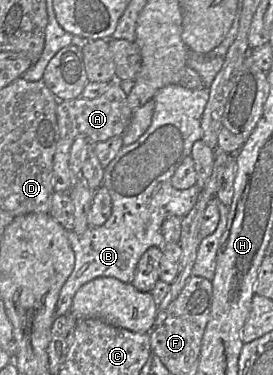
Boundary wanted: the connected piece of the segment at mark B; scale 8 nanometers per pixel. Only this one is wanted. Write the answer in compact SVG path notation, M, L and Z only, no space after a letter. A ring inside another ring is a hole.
M170 84L157 91L153 100L155 108L149 128L134 143L123 146L104 170L101 186L107 189L112 199L112 213L100 227L89 227L81 235L69 231L68 238L75 254L74 269L62 286L55 308L55 317L70 311L78 290L98 277L113 277L124 283L131 283L141 256L153 246L164 248L161 225L170 216L184 218L198 200L202 188L197 185L186 190L175 189L171 178L183 160L192 152L196 141L201 140L201 117L209 99L209 89L188 89Z

